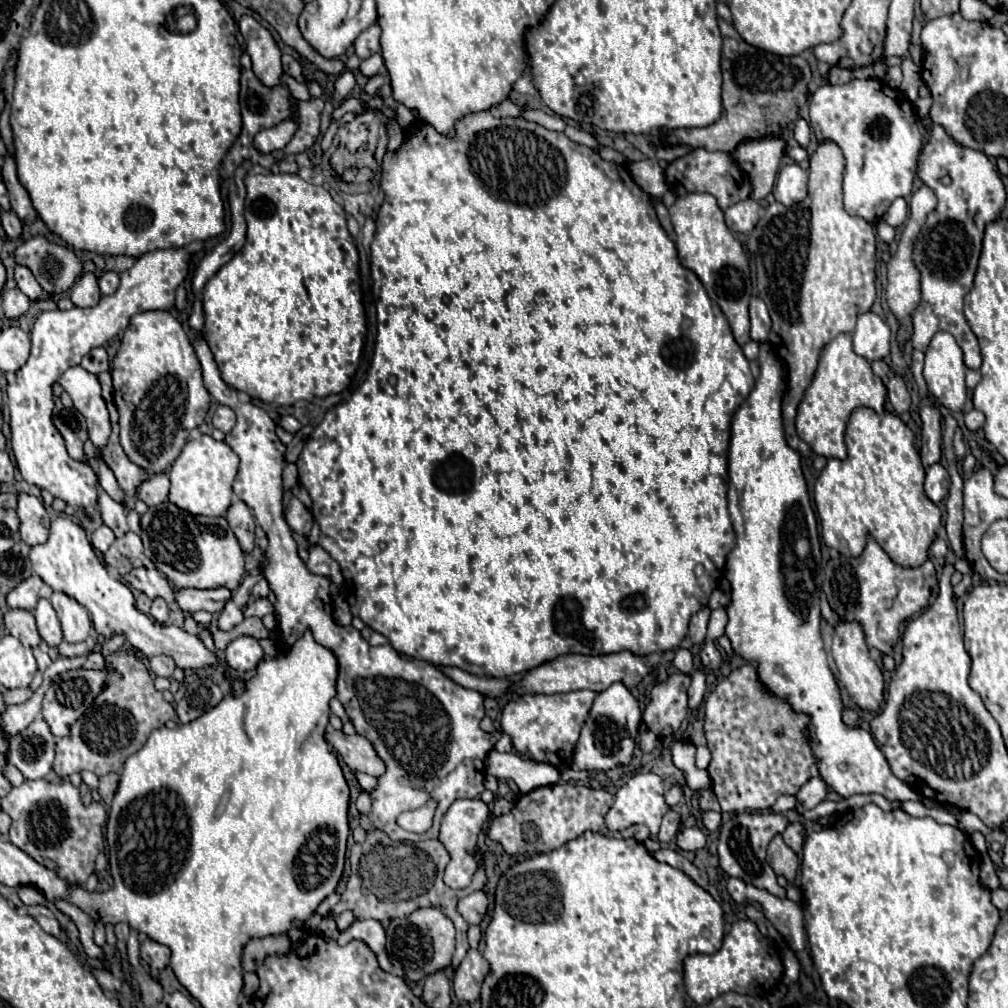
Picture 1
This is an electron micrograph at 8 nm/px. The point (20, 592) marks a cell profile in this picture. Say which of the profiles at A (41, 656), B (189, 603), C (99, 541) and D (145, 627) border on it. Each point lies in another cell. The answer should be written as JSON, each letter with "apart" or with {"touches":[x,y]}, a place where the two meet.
{"A":"apart","B":"apart","C":"apart","D":{"touches":[40,578]}}

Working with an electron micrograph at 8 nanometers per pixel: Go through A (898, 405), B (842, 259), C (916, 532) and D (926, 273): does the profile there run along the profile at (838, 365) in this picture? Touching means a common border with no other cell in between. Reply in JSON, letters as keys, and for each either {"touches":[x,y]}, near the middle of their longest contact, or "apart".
{"A":{"touches":[886,389]},"B":{"touches":[808,387]},"C":{"touches":[846,430]},"D":"apart"}

